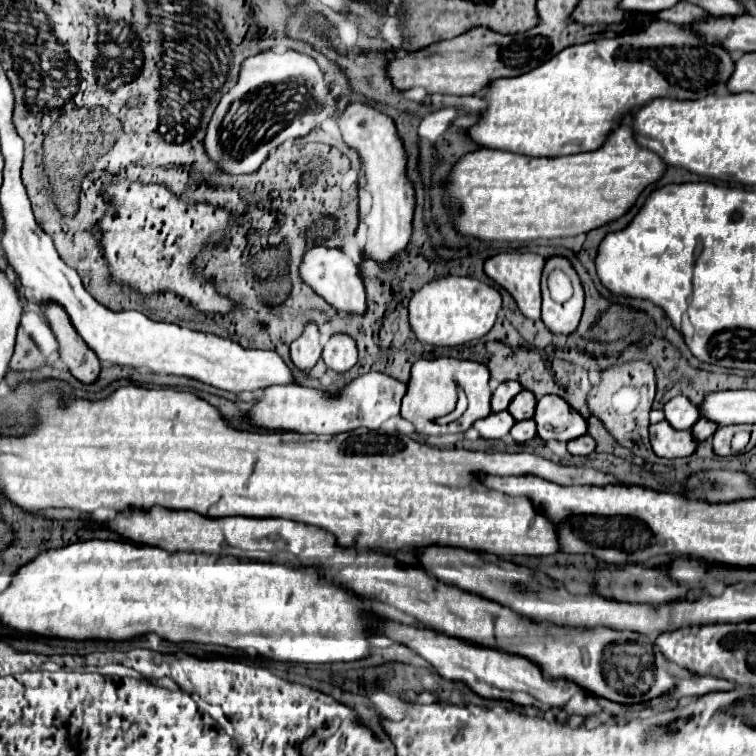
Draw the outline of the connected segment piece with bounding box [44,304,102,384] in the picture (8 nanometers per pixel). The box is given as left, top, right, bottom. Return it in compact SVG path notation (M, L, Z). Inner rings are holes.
M48 304L44 306L44 312L48 316L52 332L56 334L60 346L60 358L70 368L72 376L82 384L94 384L102 370L98 356L84 344L84 340L72 328L68 314L60 306Z

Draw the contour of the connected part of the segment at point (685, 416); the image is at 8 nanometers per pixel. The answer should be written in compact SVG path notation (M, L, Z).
M676 396L672 398L666 406L664 406L664 412L666 412L666 420L676 428L676 430L690 430L696 420L700 418L700 412L698 412L698 406L694 406L686 396Z

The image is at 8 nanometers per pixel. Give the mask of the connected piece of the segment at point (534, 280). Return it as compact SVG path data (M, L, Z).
M502 252L484 262L484 272L504 286L526 318L540 318L540 278L544 258L534 252Z

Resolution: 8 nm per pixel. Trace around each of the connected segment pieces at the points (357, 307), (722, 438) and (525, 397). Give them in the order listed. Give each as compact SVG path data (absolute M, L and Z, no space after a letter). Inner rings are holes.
M324 246L312 248L304 254L302 266L300 266L302 280L318 292L330 306L334 306L338 312L348 314L364 314L366 310L366 290L364 284L360 284L360 266L356 266L352 260L344 260L344 254L340 250L330 250Z
M720 426L714 434L714 452L718 456L730 456L732 454L732 448L730 448L730 442L732 442L732 436L742 430L742 426Z
M522 390L520 394L516 394L516 398L508 406L508 412L514 416L514 420L532 418L534 410L536 410L536 398L528 390Z

